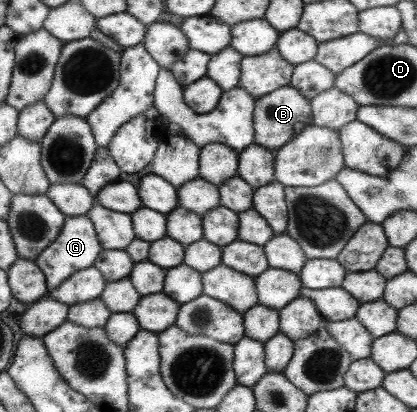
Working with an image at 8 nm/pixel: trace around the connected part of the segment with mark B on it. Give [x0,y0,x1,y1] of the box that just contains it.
[253,85,311,152]

